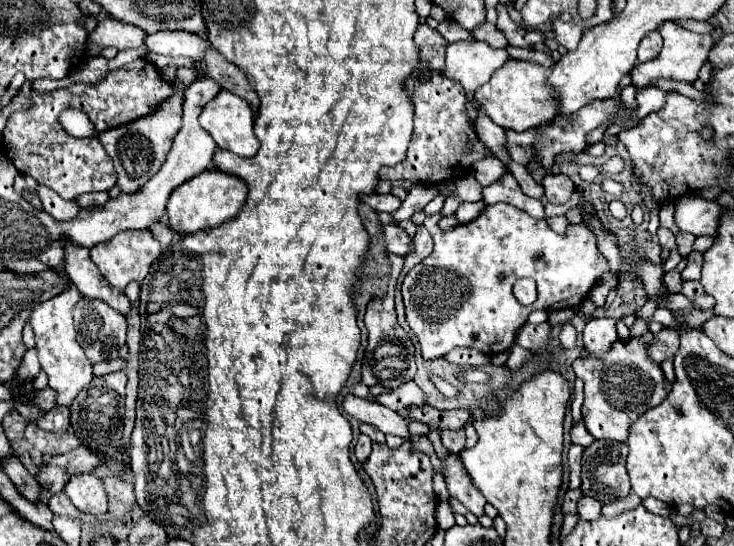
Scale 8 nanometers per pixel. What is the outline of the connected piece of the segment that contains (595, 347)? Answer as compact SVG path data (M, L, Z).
M599 318L599 320L589 320L585 326L583 342L589 354L601 356L605 354L611 344L617 340L617 330L615 330L615 320L613 318Z

